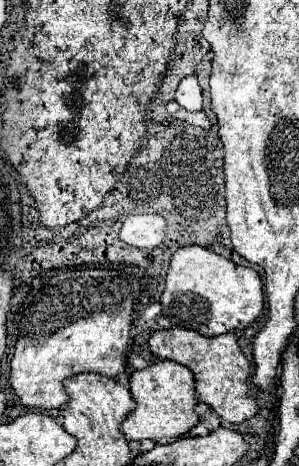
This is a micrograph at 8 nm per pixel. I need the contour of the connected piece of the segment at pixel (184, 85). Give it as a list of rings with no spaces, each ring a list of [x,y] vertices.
[[[195,75],[185,77],[185,79],[179,83],[177,93],[175,93],[175,101],[177,101],[181,107],[185,107],[187,111],[199,111],[199,109],[201,109],[203,95],[201,95],[201,87],[199,87]]]

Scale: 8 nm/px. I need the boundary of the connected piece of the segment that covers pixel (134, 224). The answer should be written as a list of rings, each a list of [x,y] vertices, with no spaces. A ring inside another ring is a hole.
[[[131,215],[123,223],[121,239],[129,245],[159,247],[165,241],[167,223],[161,215]]]

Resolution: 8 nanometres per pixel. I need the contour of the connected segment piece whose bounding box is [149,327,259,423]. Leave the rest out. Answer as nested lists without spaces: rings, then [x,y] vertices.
[[[185,327],[161,329],[151,335],[149,349],[161,359],[171,359],[189,367],[195,373],[197,399],[207,403],[221,419],[229,423],[243,423],[259,413],[259,403],[253,397],[251,387],[251,367],[233,333],[205,337]]]

